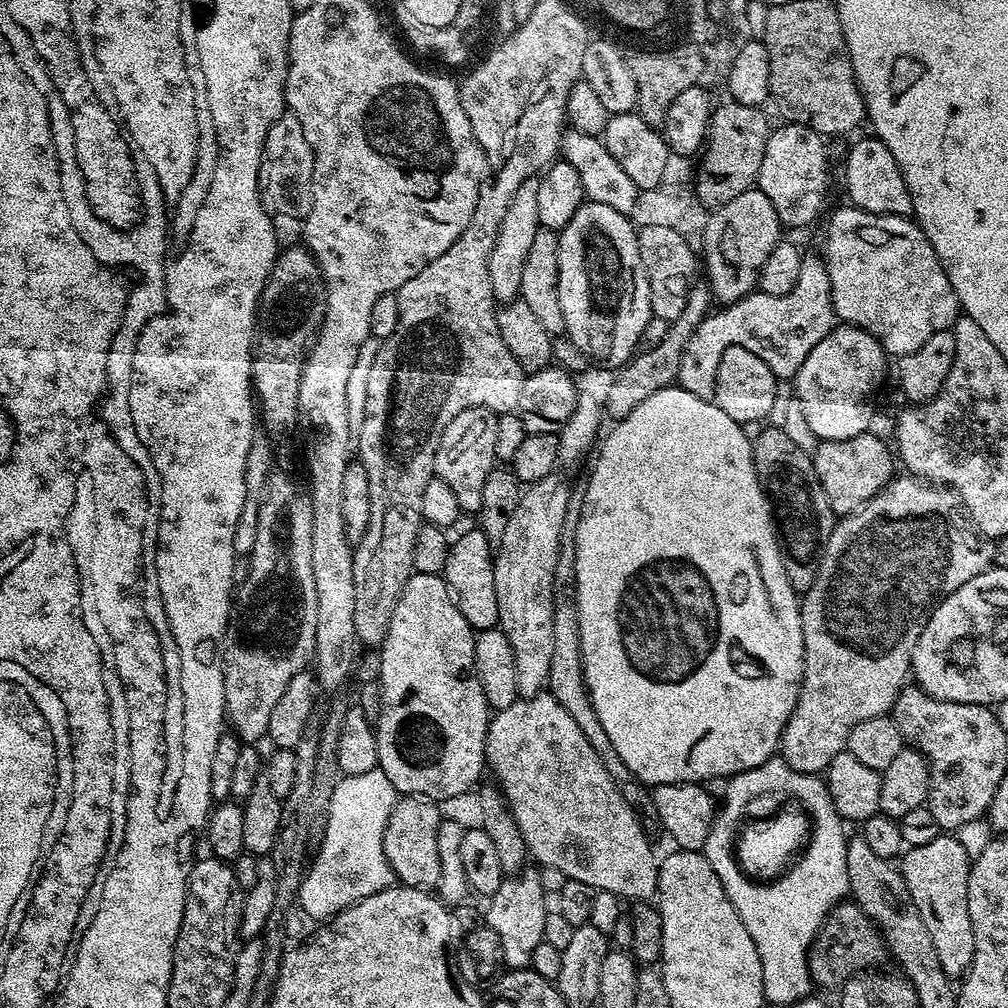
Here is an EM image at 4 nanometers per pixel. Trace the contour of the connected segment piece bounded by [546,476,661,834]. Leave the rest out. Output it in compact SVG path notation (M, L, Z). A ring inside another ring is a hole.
M580 476L569 485L565 517L562 518L561 537L559 538L558 561L554 570L553 600L555 602L554 612L554 635L553 635L553 657L550 661L550 674L546 685L552 697L561 702L562 706L569 711L578 728L585 734L590 746L598 754L602 766L606 767L616 785L619 786L623 800L635 809L641 818L641 824L645 832L654 834L658 832L660 820L657 818L657 807L654 806L651 791L639 780L635 779L632 771L625 766L618 750L610 738L606 738L606 730L598 722L597 712L593 708L592 700L588 696L588 688L585 686L583 664L581 662L581 638L578 630L578 614L575 602L576 595L576 572L577 572L577 530L578 521L581 518L582 506L586 496L587 477Z

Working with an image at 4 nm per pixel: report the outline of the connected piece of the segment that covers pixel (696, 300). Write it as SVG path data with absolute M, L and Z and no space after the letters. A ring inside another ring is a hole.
M707 283L693 284L686 307L683 308L682 314L678 314L678 318L674 318L669 323L666 338L662 338L662 342L658 342L658 346L637 351L636 355L613 375L616 377L613 378L608 393L602 396L603 411L607 415L609 412L613 421L618 421L626 414L630 414L630 410L634 410L634 406L639 406L641 402L646 402L646 398L650 398L650 394L658 394L658 390L670 388L676 384L676 375L678 366L682 363L682 350L686 347L686 338L690 338L690 334L694 334L694 330L698 330L704 317L709 315L713 304L714 301L711 292L708 291Z

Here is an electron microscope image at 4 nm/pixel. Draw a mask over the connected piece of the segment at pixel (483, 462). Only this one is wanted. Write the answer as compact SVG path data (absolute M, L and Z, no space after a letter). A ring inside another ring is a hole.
M467 408L458 413L454 422L446 426L442 438L438 442L438 450L434 454L432 470L434 475L442 478L446 486L458 498L461 513L479 513L482 506L482 489L486 486L486 474L497 467L498 461L494 454L494 437L498 426L497 413L485 408Z

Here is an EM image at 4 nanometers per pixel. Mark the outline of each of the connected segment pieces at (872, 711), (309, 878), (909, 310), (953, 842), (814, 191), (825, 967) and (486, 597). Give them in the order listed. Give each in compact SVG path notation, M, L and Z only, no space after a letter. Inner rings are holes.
M911 474L897 475L883 490L870 502L866 502L856 512L851 512L849 516L841 516L836 521L834 530L824 547L824 554L820 558L820 569L816 571L816 581L808 587L808 591L803 593L800 601L800 617L802 618L802 642L804 643L804 673L800 683L800 693L798 702L786 722L784 732L780 735L779 755L794 770L802 774L820 774L834 762L834 754L845 751L848 747L850 730L858 726L858 722L866 722L866 718L878 718L887 716L896 705L906 681L909 679L912 670L912 655L914 646L918 646L918 638L922 630L928 625L928 620L934 614L943 600L958 586L970 582L970 578L978 578L986 569L993 567L996 559L996 549L991 539L985 538L972 527L967 515L962 511L958 503L958 497L950 488L939 484L932 484L929 480L922 480L919 476Z
M379 766L366 774L341 775L328 811L324 840L315 849L300 884L298 908L315 922L327 922L351 904L393 887L392 867L384 853L384 831L396 805L396 787Z
M845 206L840 208L828 220L828 225L824 228L824 252L822 259L826 270L830 274L830 290L832 291L832 305L836 311L837 321L845 324L853 324L856 328L866 330L884 347L885 353L889 357L895 358L902 354L911 354L913 350L918 350L926 338L931 338L933 334L946 332L951 329L957 316L961 315L962 309L958 298L954 294L954 286L950 286L950 278L946 278L946 270L942 270L942 262L938 262L938 254L934 254L934 246L922 234L922 230L917 226L915 219L907 216L887 216L886 214L870 214L861 208Z
M942 834L934 838L934 842L926 842L926 846L908 848L899 857L898 867L904 875L906 890L910 890L914 906L922 914L922 922L926 922L926 930L930 930L934 954L938 954L942 970L950 978L967 976L976 951L974 926L970 926L968 905L970 857L966 850L962 850L962 842L958 842L955 835Z
M784 122L784 125L782 125L781 128L773 127L771 131L769 131L768 141L766 142L766 154L762 154L762 170L758 170L758 178L756 179L755 187L760 188L762 194L766 194L766 198L770 198L770 202L774 202L774 210L778 210L778 218L785 229L804 228L807 224L814 223L816 215L820 212L820 207L824 204L824 195L828 192L828 150L824 144L826 144L825 137L801 124Z
M841 902L832 909L832 913L824 919L824 925L820 927L820 933L816 936L815 942L808 950L808 973L812 975L813 985L824 988L839 989L851 976L858 976L867 973L867 968L886 960L886 945L880 934L880 929L872 923L871 918L866 915L855 902Z
M472 526L469 532L462 533L457 540L453 539L448 550L442 575L453 602L458 606L458 610L462 610L462 618L466 618L466 622L470 622L474 630L495 628L500 623L498 593L494 591L493 559L494 553L490 550L486 534L476 526Z

